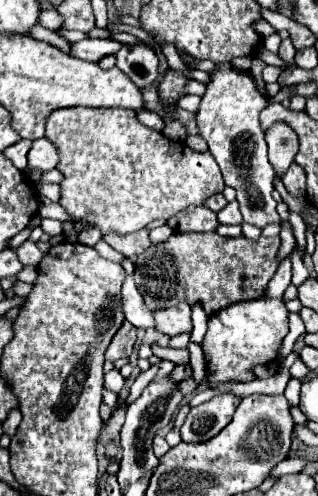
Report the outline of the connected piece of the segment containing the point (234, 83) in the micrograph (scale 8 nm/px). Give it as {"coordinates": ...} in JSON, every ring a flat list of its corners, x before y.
{"coordinates":[[218,62,216,70,210,72,210,82,206,82,206,92,196,112,200,136,208,142,208,150,220,164,226,186,232,186,238,192,236,200,240,202,244,222,258,228,282,222,276,212,276,200,272,198,276,174,272,172,272,164,268,164,264,130,260,126,260,112,266,106,268,96,256,88,254,78,248,72]]}

